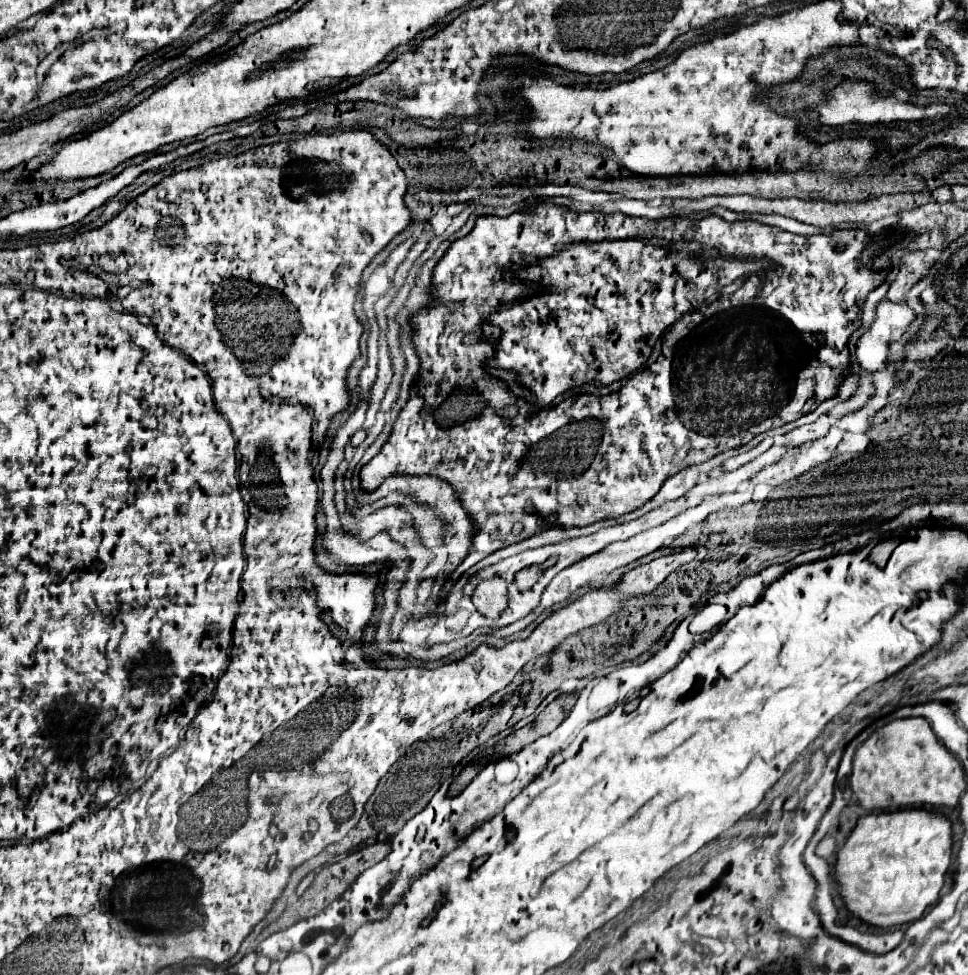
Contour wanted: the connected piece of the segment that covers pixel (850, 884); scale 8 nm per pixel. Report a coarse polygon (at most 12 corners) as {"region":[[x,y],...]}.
{"region":[[946,816],[858,818],[834,854],[844,906],[918,920],[952,856]]}

